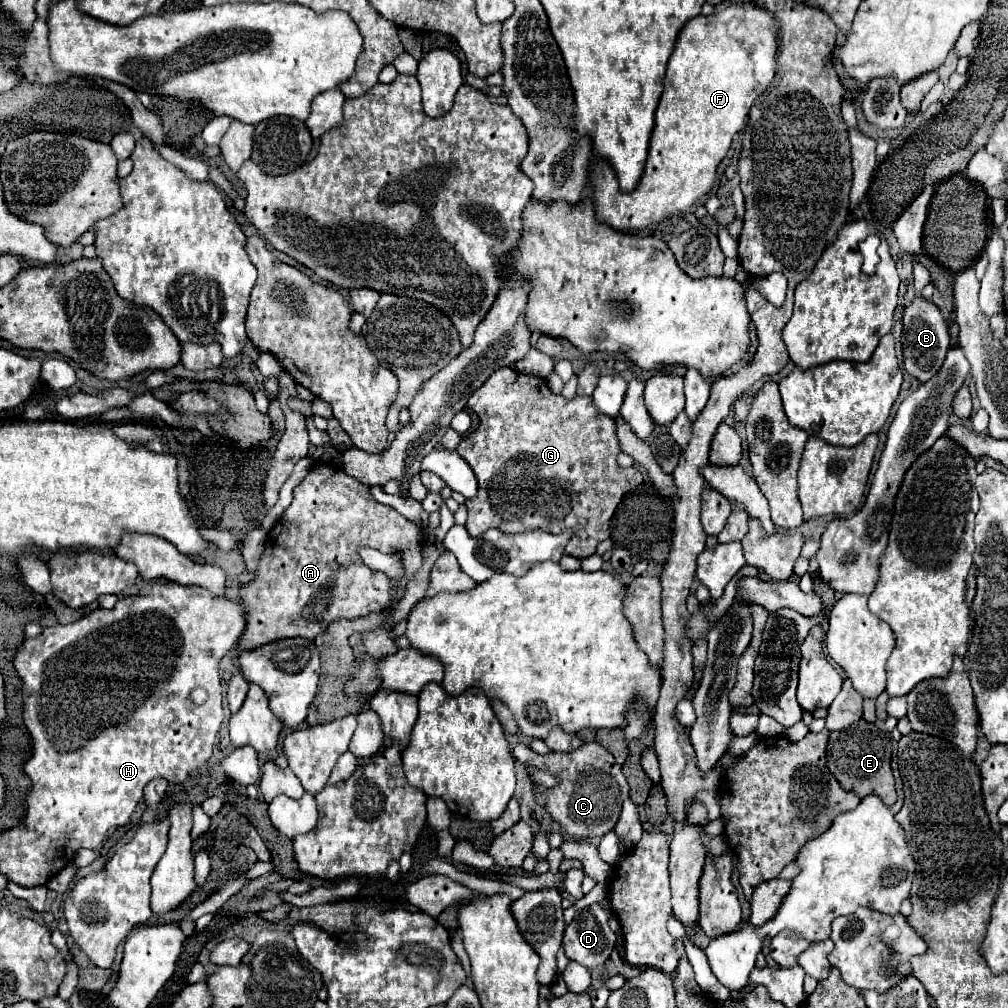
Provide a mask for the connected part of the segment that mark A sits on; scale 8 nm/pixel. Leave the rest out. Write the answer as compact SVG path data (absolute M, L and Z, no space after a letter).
M314 466L308 476L294 488L294 500L282 518L272 528L266 550L258 562L256 578L244 586L240 586L238 596L246 602L244 606L250 610L248 626L242 634L236 652L234 664L238 666L238 656L244 650L260 648L262 644L282 640L282 638L310 638L314 640L318 632L326 630L330 622L342 618L360 618L368 614L380 614L384 606L390 602L390 580L380 574L372 572L356 552L358 546L372 546L380 552L402 552L408 578L420 568L422 564L422 548L424 548L424 534L422 530L400 516L392 506L380 504L370 494L370 488L358 482L356 478L342 472L342 468L332 466Z

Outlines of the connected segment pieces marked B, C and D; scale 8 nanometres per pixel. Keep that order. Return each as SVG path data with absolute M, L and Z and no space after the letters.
M916 298L906 310L904 310L904 334L902 334L902 346L904 346L904 366L906 370L918 378L920 382L928 382L934 378L946 358L946 352L950 350L950 334L948 324L942 318L940 310L924 298Z
M584 742L574 752L566 754L548 754L540 756L524 744L514 748L514 758L530 768L550 768L556 776L560 776L560 786L550 788L546 810L552 814L556 822L560 822L562 832L576 836L578 840L596 840L614 830L622 802L628 798L628 782L622 774L622 766L614 760L614 756L602 748L598 742Z
M592 904L576 912L564 932L566 956L586 968L602 968L616 944L616 934L608 926L608 912Z

